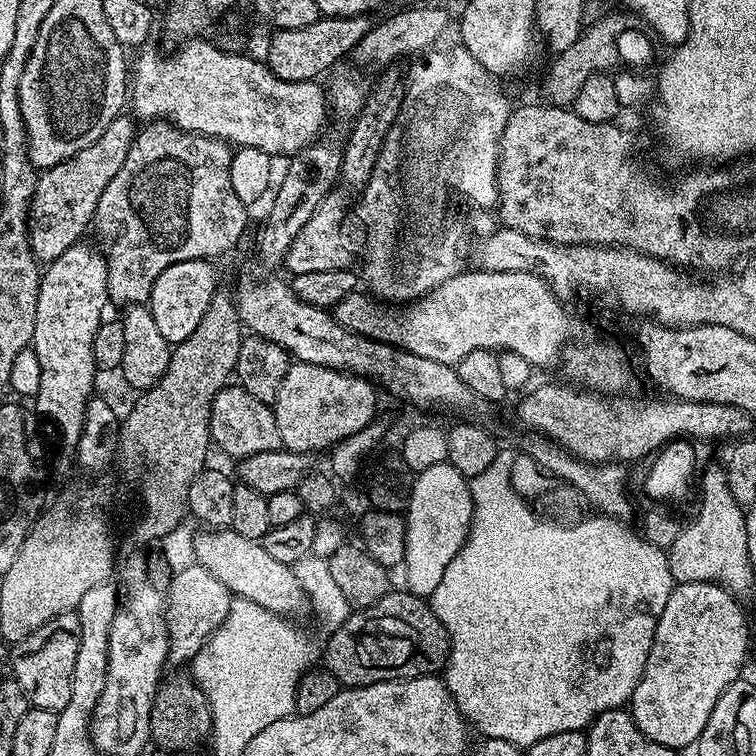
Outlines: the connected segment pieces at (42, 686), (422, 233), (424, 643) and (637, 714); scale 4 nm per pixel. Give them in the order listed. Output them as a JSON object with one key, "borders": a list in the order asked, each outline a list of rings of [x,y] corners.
{"borders":[[[[75,612],[64,613],[18,641],[10,652],[12,673],[29,705],[59,714],[70,702],[74,662],[80,645],[80,619]]],[[[440,46],[411,61],[412,69],[408,68],[406,72],[407,88],[401,106],[404,116],[398,116],[400,124],[395,124],[396,132],[392,132],[392,140],[387,140],[388,148],[381,148],[384,156],[378,155],[380,168],[373,168],[368,183],[362,189],[364,197],[360,200],[360,216],[368,223],[368,237],[364,240],[364,276],[362,272],[362,280],[363,283],[365,280],[372,287],[371,295],[384,302],[419,300],[420,297],[427,296],[429,292],[442,286],[444,282],[459,273],[456,271],[456,256],[452,256],[452,252],[444,252],[444,244],[440,244],[440,224],[444,224],[444,200],[448,200],[448,184],[460,184],[460,188],[464,188],[464,192],[468,192],[467,203],[472,206],[477,204],[480,208],[488,208],[492,204],[493,207],[500,198],[496,189],[496,165],[500,159],[500,139],[504,136],[506,122],[512,114],[513,105],[508,104],[507,98],[500,93],[500,88],[496,85],[499,83],[484,69],[482,62],[478,62],[478,58],[474,58],[474,54],[470,54],[464,47],[455,47],[443,48]]],[[[390,590],[374,606],[353,611],[336,628],[331,629],[328,649],[322,652],[322,660],[328,671],[338,678],[344,688],[365,688],[371,684],[383,684],[386,680],[408,680],[412,676],[434,676],[444,671],[448,652],[452,648],[446,634],[446,626],[438,622],[431,603],[425,597],[415,596],[407,590]]],[[[690,582],[689,584],[677,583],[673,587],[670,598],[666,602],[666,610],[662,610],[662,618],[658,618],[658,626],[654,634],[654,642],[650,646],[650,654],[646,658],[646,666],[642,670],[642,678],[638,682],[638,686],[634,690],[630,701],[630,711],[632,713],[632,721],[638,726],[638,730],[642,730],[642,734],[646,734],[646,738],[650,738],[654,742],[662,742],[662,746],[670,746],[677,750],[683,748],[691,749],[695,745],[703,730],[706,729],[706,722],[710,719],[711,711],[714,710],[715,704],[720,696],[735,680],[741,679],[744,668],[744,659],[748,656],[748,624],[744,621],[744,612],[740,609],[740,604],[735,595],[727,592],[721,584],[711,584],[711,582]]]]}

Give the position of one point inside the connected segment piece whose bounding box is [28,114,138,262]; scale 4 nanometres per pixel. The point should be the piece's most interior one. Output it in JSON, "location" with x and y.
{"location":[64,205]}

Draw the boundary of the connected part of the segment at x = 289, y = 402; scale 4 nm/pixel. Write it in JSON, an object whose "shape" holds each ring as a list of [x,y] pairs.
{"shape":[[[293,363],[282,378],[274,401],[281,445],[290,452],[305,454],[316,454],[319,448],[331,449],[340,440],[373,422],[375,391],[373,381],[365,377],[317,364]]]}

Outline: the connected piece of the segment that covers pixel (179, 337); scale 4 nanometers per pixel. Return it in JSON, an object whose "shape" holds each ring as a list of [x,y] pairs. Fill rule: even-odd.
{"shape":[[[208,260],[174,262],[174,266],[166,266],[166,270],[162,270],[162,274],[158,274],[152,283],[146,305],[153,314],[159,333],[171,346],[186,342],[186,338],[194,334],[198,322],[202,322],[202,314],[206,314],[210,302],[216,296],[216,272],[210,265]]]}

